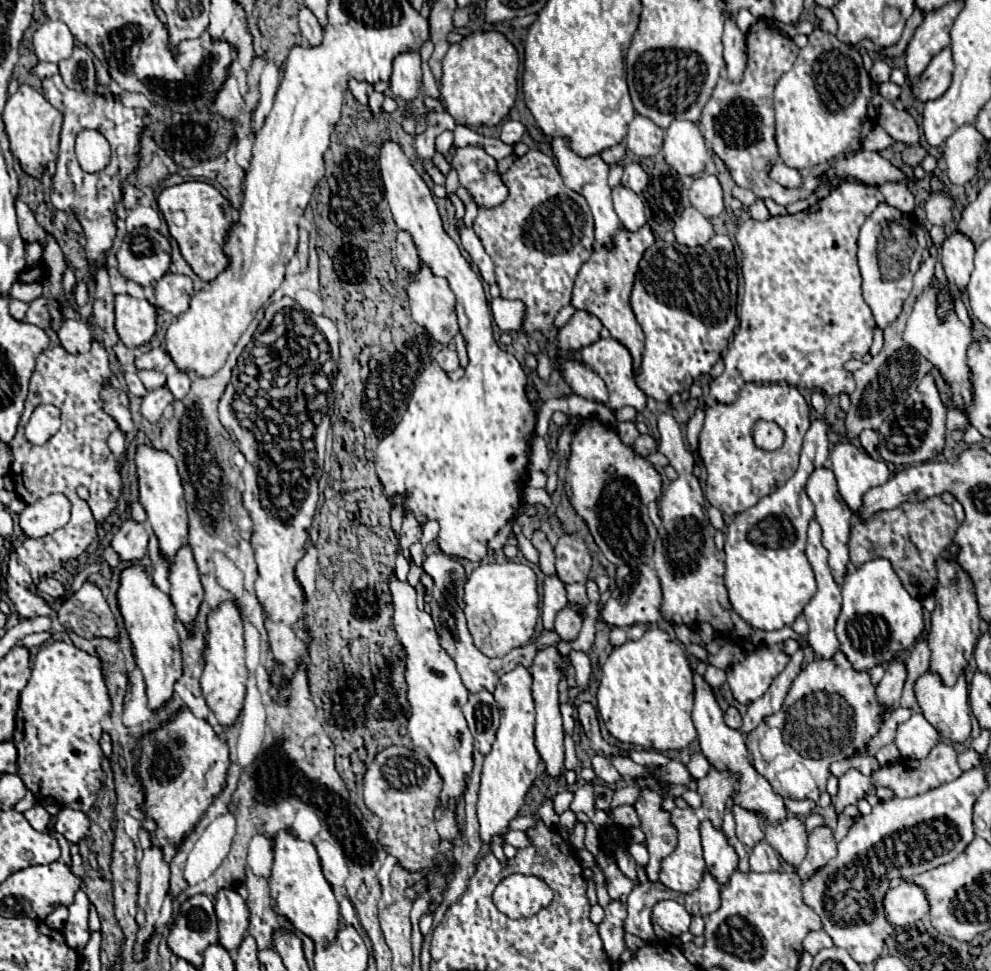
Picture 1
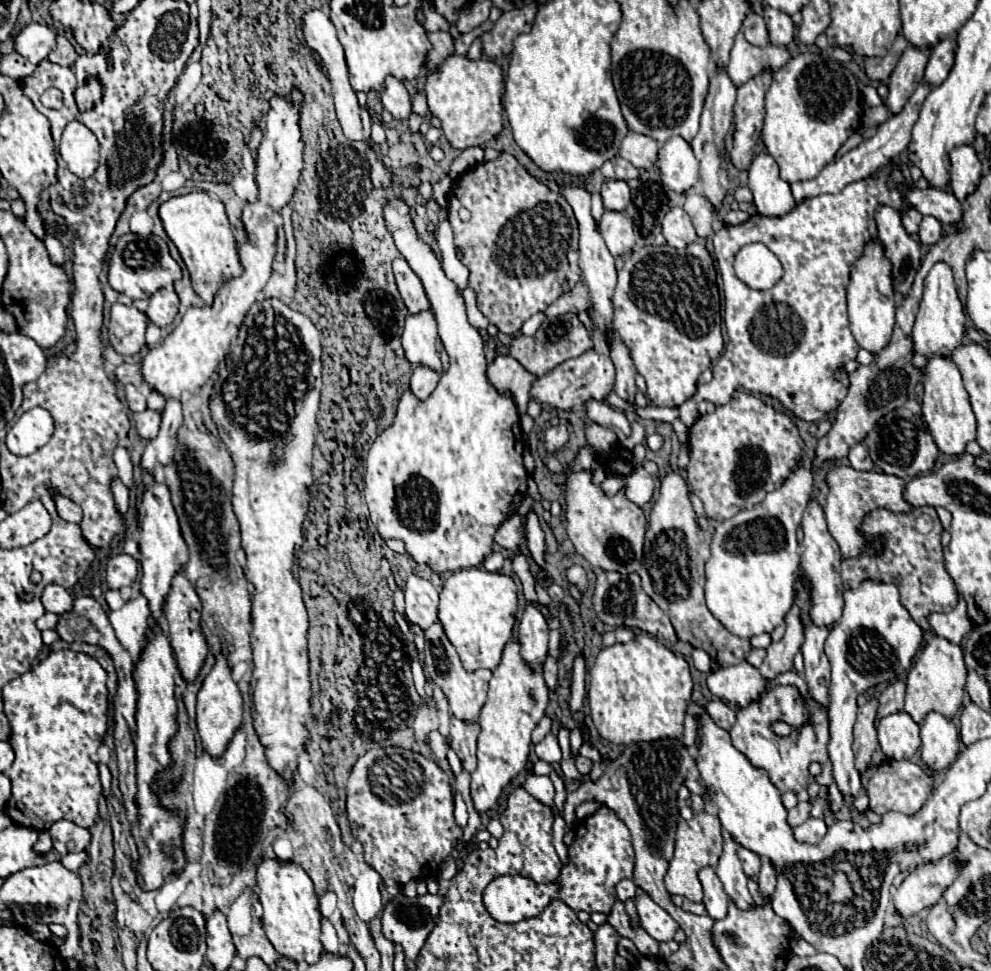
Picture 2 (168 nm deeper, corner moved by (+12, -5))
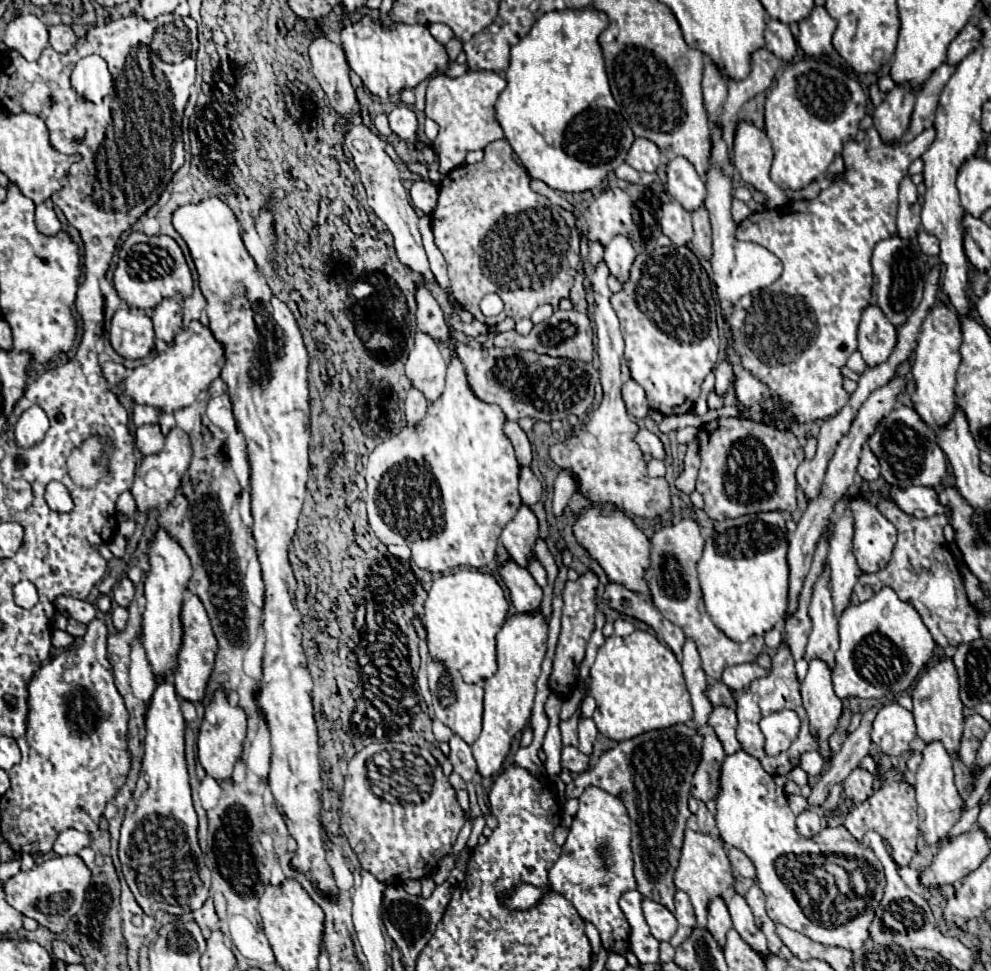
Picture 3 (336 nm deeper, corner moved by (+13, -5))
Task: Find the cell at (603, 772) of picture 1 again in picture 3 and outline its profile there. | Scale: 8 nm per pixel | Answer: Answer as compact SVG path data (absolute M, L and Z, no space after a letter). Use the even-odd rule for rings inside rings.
M564 746L562 748L562 766L568 768L570 772L574 772L574 774L580 774L588 768L588 756L582 754L574 746Z

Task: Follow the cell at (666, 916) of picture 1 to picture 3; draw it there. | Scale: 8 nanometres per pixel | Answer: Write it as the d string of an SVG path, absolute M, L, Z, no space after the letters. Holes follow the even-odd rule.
M644 898L642 912L644 912L646 924L650 926L650 932L656 940L662 942L662 940L670 940L674 936L678 922L670 910L666 910L662 904L658 904L654 900Z

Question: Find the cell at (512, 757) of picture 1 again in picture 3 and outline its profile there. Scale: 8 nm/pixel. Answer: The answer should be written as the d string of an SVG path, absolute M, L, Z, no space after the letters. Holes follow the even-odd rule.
M514 614L506 620L496 636L498 642L498 672L484 682L484 724L478 740L472 744L474 758L478 762L478 774L492 778L502 770L506 756L510 754L512 740L524 730L532 716L536 680L540 676L540 664L546 654L548 626L542 614Z

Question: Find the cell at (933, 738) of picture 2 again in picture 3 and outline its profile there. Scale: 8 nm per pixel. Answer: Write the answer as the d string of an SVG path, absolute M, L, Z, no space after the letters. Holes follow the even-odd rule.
M940 740L928 742L922 750L922 762L916 770L916 802L918 802L918 818L920 818L920 832L924 834L926 844L934 844L936 840L944 838L950 828L960 820L960 806L962 798L954 786L954 772L952 772L952 756L944 748Z

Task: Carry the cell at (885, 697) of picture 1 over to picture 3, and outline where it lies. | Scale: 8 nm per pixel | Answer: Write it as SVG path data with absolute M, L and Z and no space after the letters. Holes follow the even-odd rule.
M856 766L842 784L844 784L844 794L846 794L852 802L864 802L864 800L872 794L874 776L872 776L866 768Z

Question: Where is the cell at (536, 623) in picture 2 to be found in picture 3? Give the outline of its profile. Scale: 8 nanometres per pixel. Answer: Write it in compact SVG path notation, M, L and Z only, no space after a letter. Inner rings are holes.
M510 560L502 566L500 574L510 590L510 598L516 610L520 614L536 614L542 602L542 588L534 582L530 572Z

